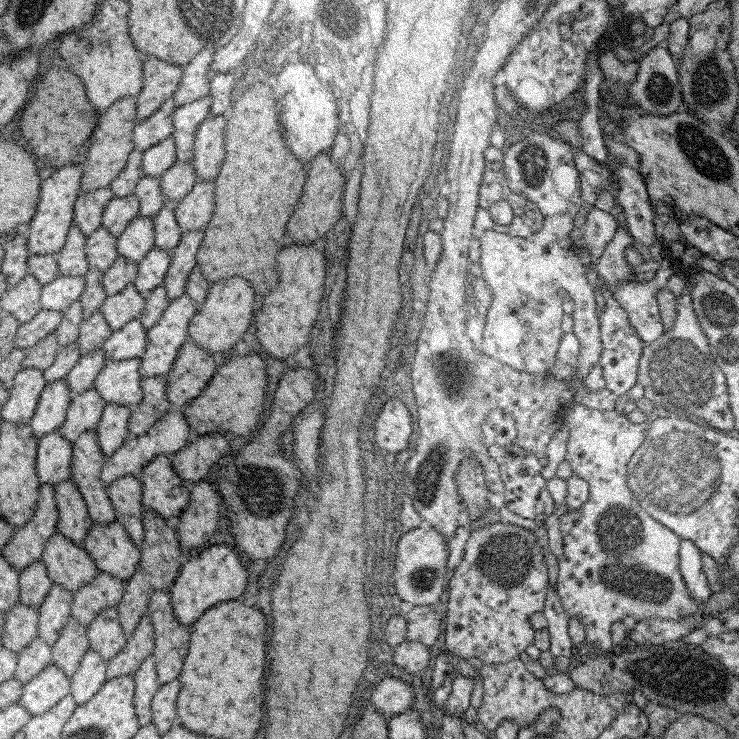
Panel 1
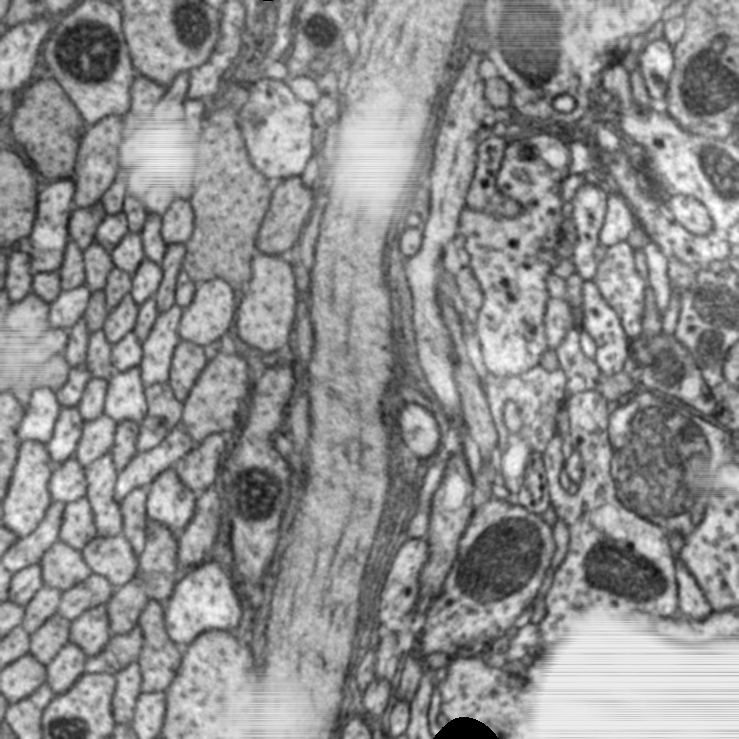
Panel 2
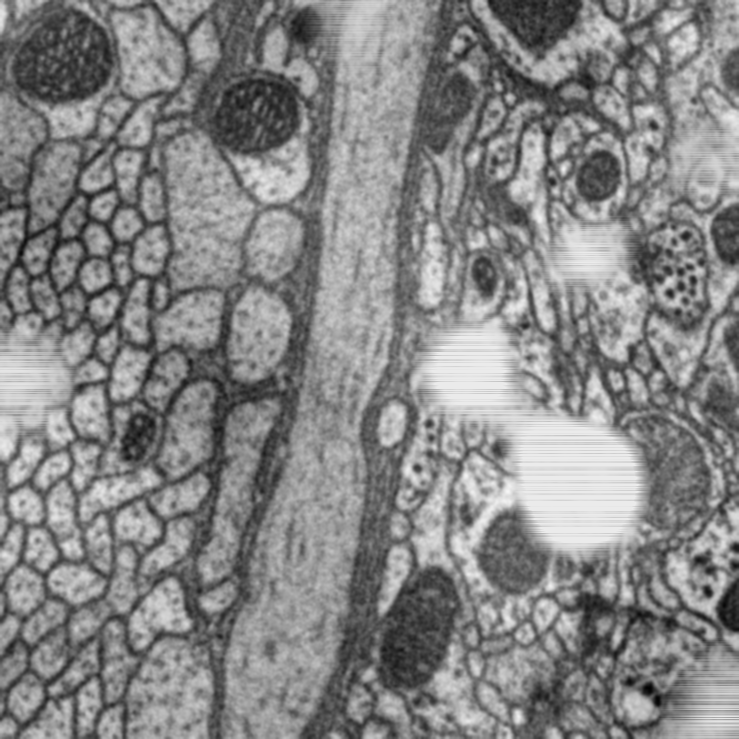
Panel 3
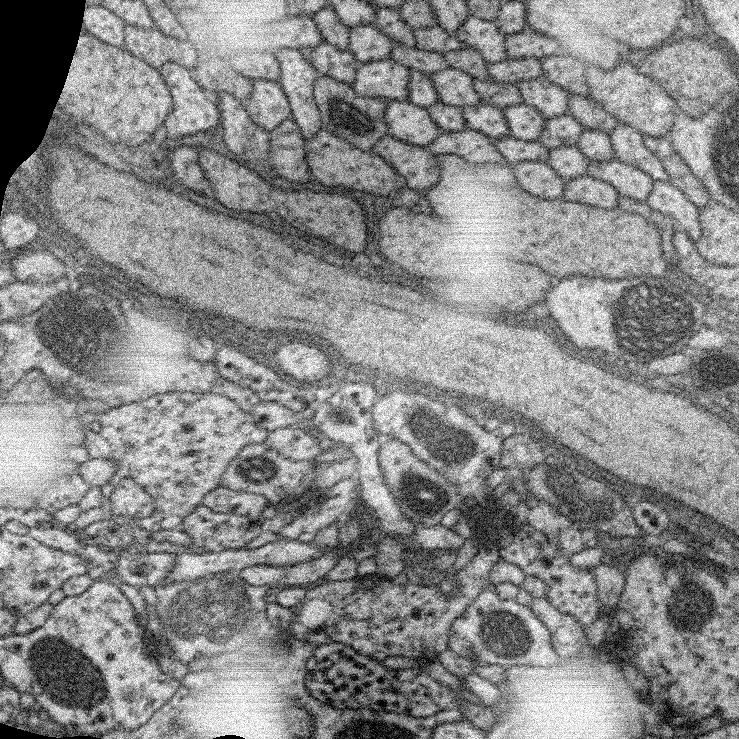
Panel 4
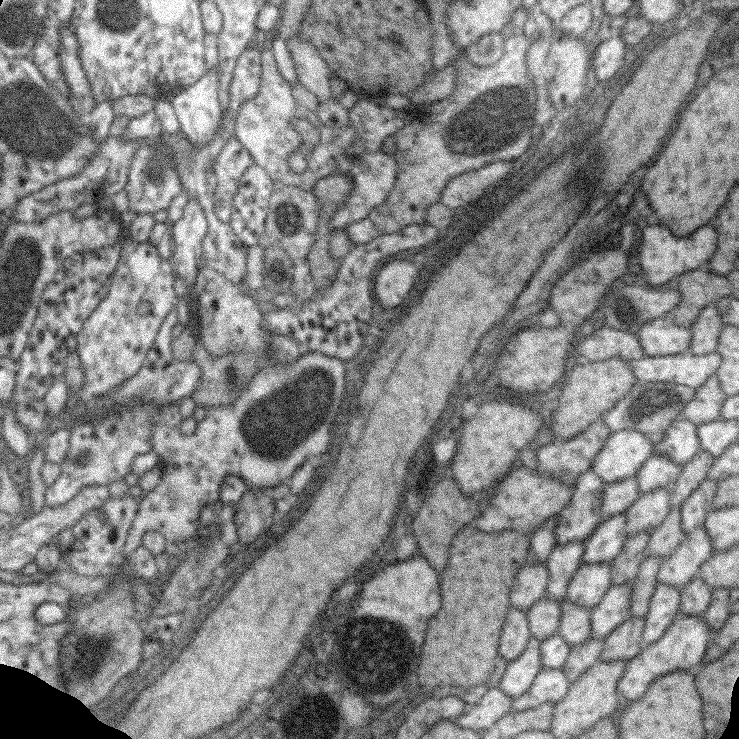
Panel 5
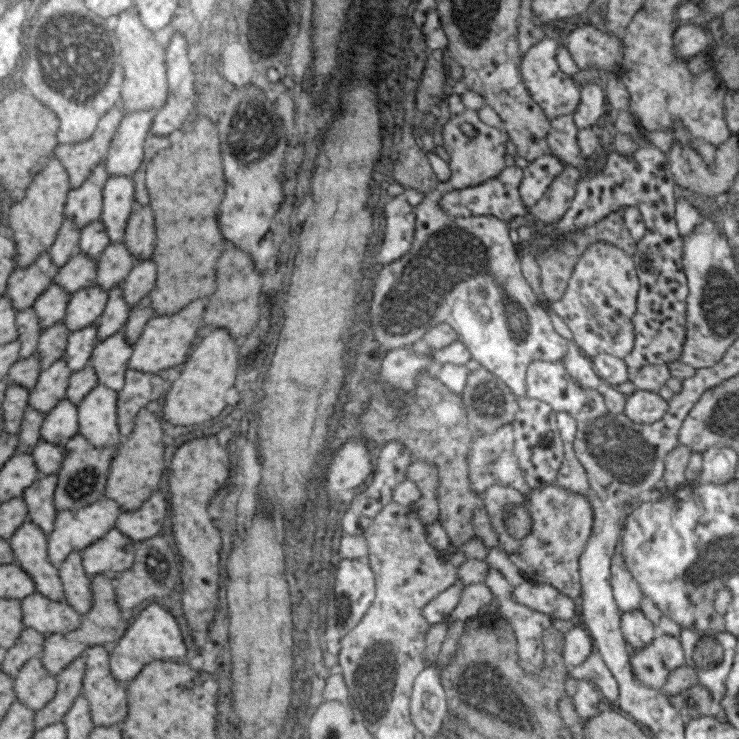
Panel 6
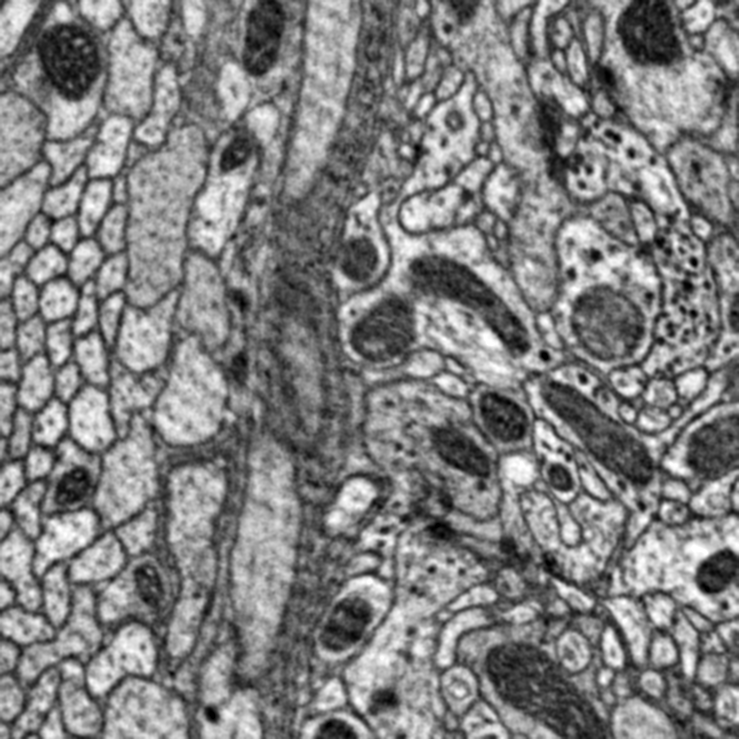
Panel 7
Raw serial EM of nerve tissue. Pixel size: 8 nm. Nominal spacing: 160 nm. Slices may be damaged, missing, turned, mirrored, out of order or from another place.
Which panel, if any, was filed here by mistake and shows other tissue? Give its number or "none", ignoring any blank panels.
none

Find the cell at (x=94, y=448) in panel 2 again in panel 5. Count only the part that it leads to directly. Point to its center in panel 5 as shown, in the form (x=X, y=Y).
(x=738, y=408)

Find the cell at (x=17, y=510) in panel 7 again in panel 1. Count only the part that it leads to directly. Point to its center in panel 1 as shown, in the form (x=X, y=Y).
(x=113, y=427)

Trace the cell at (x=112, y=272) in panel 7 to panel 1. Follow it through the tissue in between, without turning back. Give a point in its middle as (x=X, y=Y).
(x=193, y=213)

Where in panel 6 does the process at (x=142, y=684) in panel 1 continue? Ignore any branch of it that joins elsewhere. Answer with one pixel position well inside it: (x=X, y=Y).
(x=77, y=721)

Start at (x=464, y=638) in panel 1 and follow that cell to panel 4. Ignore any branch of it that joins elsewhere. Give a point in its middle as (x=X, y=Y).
(x=175, y=442)

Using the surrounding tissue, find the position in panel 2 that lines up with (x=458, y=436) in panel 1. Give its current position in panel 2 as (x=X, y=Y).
(x=483, y=431)

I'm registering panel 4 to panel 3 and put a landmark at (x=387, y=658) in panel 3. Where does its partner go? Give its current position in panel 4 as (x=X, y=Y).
(x=86, y=315)

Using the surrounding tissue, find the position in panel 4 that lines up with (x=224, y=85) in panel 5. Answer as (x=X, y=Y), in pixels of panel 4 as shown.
(x=128, y=556)

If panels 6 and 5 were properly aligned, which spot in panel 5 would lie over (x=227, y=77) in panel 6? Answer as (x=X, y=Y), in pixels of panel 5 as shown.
(x=386, y=705)

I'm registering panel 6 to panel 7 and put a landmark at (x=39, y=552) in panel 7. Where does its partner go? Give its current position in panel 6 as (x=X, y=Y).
(x=44, y=553)

